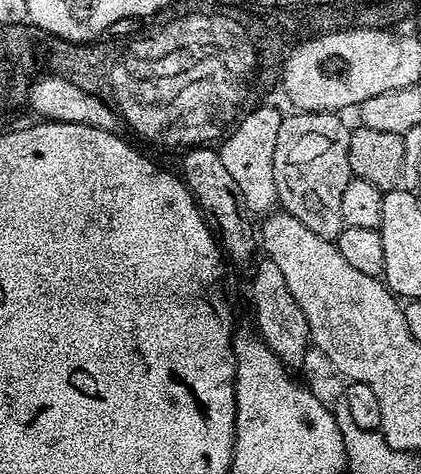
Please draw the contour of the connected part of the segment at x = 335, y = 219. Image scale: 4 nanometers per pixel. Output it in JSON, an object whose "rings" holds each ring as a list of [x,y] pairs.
{"rings":[[[301,112],[285,115],[274,147],[274,183],[277,201],[302,226],[314,230],[318,238],[336,241],[344,229],[342,194],[352,179],[350,170],[350,128],[334,112]]]}

